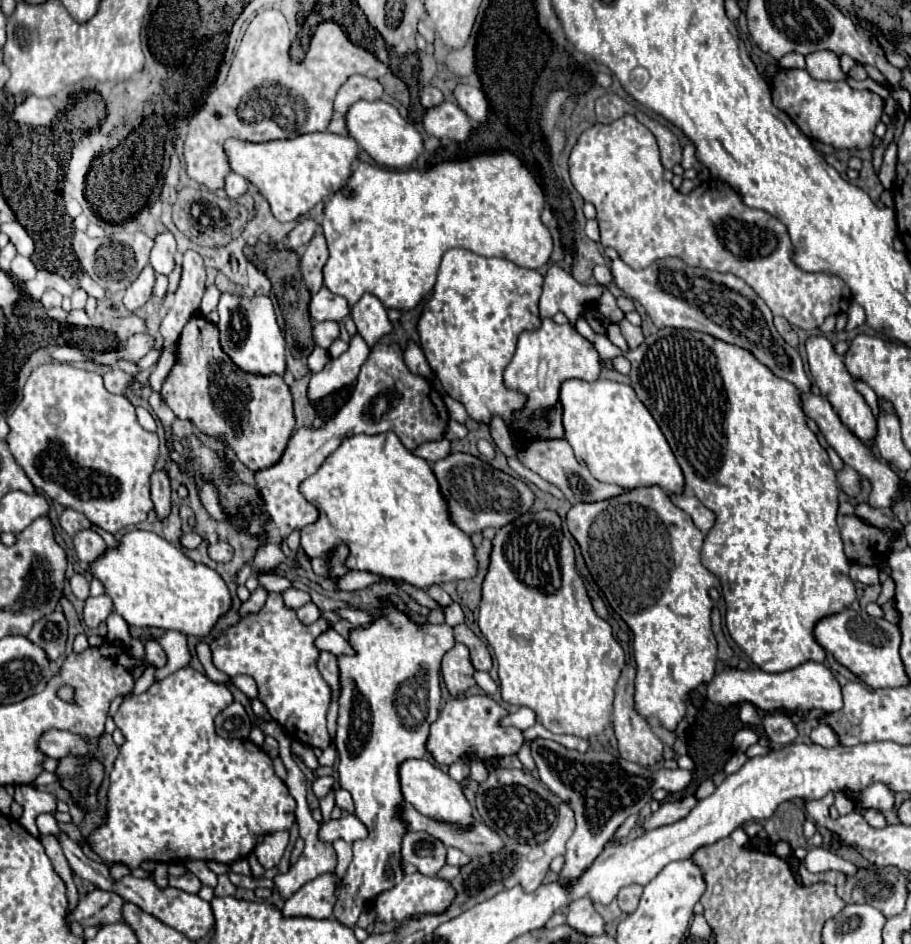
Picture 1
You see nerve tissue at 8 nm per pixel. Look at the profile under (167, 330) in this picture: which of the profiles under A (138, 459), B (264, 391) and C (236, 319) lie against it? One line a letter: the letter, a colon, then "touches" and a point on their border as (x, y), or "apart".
A: apart
B: touches (184, 326)
C: apart

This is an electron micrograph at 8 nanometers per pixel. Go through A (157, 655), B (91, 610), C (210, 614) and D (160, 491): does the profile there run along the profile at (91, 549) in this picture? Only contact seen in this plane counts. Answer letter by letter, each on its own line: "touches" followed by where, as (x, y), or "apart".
A: apart
B: apart
C: touches (98, 558)
D: apart

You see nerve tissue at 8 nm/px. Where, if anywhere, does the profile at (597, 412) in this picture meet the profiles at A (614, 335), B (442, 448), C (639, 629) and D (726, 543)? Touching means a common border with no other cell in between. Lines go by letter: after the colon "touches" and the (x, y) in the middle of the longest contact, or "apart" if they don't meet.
A: apart
B: apart
C: touches (650, 485)
D: touches (661, 431)

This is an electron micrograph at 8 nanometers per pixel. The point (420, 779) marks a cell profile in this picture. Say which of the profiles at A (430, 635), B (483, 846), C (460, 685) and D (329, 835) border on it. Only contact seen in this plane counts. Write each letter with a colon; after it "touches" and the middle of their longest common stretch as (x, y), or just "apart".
A: touches (399, 776)
B: touches (437, 820)
C: apart
D: apart

